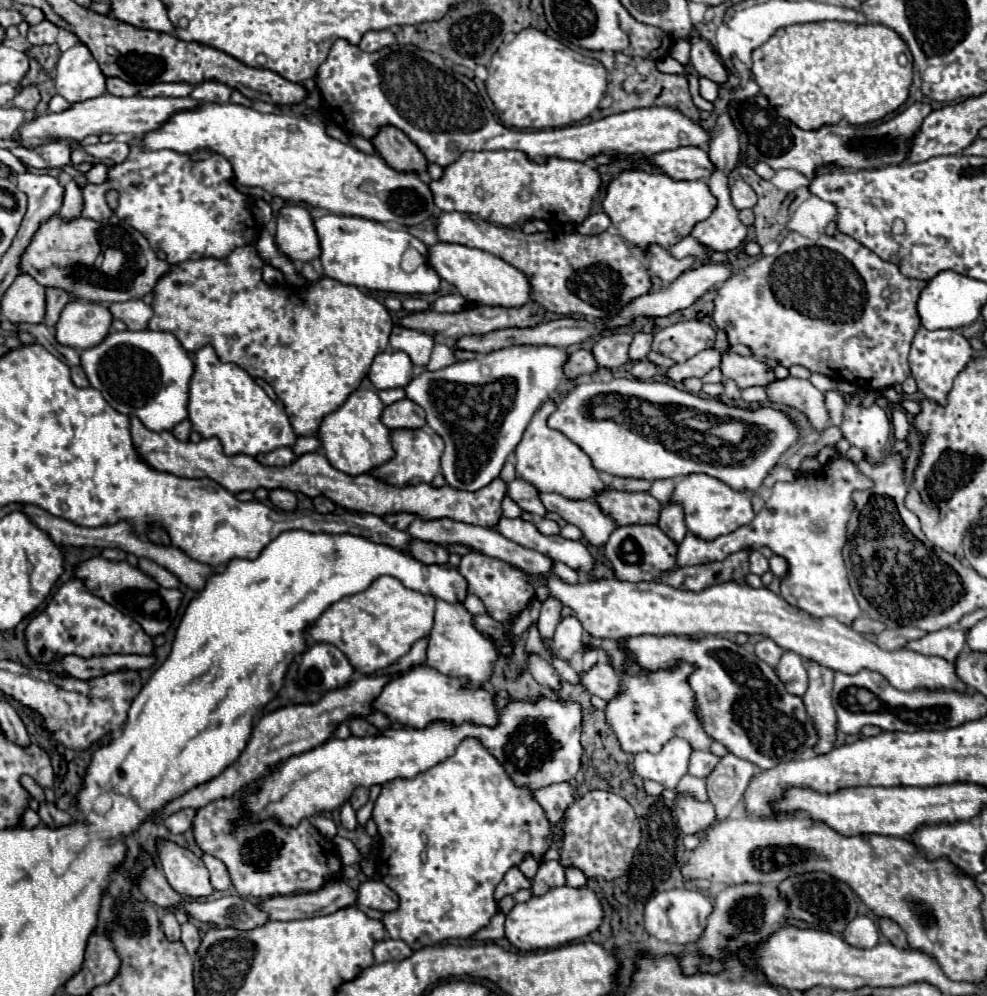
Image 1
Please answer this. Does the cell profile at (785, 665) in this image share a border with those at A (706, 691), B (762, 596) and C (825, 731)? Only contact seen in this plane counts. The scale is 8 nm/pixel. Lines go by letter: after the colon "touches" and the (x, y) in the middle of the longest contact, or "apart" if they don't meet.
A: touches (785, 685)
B: touches (796, 654)
C: touches (807, 678)

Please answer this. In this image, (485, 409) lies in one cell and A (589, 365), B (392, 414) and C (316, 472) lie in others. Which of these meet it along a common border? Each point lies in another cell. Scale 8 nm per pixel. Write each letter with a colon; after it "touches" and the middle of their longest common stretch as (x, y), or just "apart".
A: touches (564, 365)
B: touches (420, 406)
C: touches (471, 491)

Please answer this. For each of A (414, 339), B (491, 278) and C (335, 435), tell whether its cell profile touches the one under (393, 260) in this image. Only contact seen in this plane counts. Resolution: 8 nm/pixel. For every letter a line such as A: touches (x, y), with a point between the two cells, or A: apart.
A: apart
B: touches (435, 270)
C: apart

